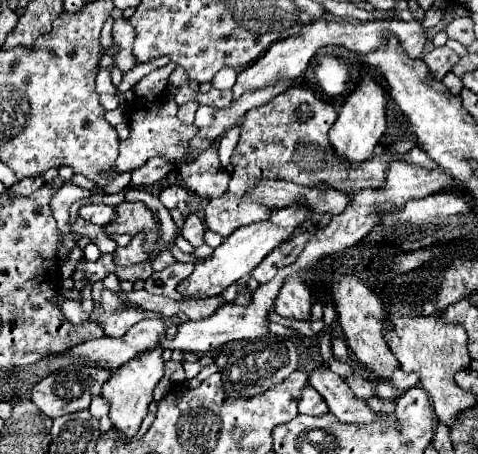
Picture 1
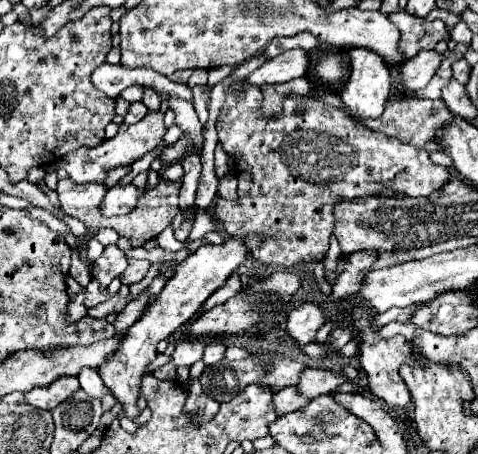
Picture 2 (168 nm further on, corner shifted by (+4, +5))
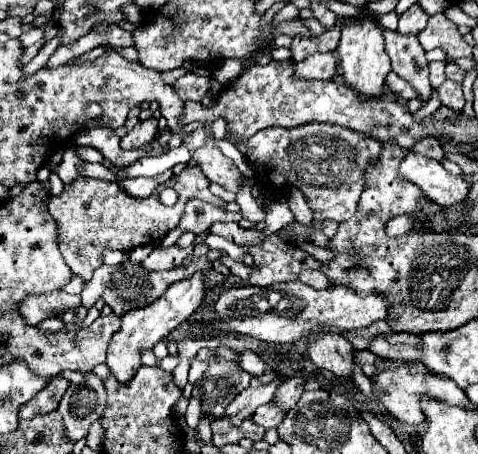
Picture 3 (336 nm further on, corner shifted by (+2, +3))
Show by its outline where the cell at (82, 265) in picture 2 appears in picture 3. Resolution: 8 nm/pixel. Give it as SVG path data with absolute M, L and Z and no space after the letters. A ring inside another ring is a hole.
M186 167L180 175L174 175L172 179L168 179L168 183L164 183L164 187L174 187L174 191L178 193L176 205L164 207L158 201L158 195L164 187L156 187L156 191L148 199L132 199L130 195L124 197L124 191L120 191L118 181L80 177L80 179L76 179L76 183L64 185L64 191L58 197L52 197L48 201L48 213L56 221L56 227L60 233L60 241L58 241L60 251L62 251L68 267L76 275L80 275L84 281L88 281L92 277L94 269L102 265L100 255L106 249L132 251L140 245L154 245L168 231L176 229L184 215L184 205L190 199L200 199L200 201L206 201L210 205L224 209L226 203L222 199L214 197L210 193L208 185L210 185L210 181L200 171L200 167Z

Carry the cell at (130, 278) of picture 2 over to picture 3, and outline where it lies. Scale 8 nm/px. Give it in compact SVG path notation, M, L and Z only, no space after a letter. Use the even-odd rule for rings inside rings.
M172 245L172 247L156 247L144 261L144 269L148 271L162 271L162 269L174 269L174 267L180 267L184 257L188 257L190 253L194 251L194 245L190 247L178 247L178 245Z

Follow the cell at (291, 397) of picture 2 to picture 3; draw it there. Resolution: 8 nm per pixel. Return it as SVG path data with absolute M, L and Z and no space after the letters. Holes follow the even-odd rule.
M260 405L256 409L256 413L252 415L252 421L256 421L256 425L262 425L264 429L272 429L278 427L280 421L284 419L284 413L274 405Z

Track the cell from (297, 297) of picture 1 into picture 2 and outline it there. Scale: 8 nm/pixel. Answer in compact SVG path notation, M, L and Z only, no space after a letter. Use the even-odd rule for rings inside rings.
M310 301L298 303L296 309L292 309L288 315L288 333L300 343L314 341L316 331L322 325L324 325L322 311L316 303L310 303Z

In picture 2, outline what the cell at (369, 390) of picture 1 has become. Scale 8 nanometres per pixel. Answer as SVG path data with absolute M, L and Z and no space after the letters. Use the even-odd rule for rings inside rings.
M306 369L302 373L302 379L298 383L298 391L304 393L308 399L314 399L318 395L328 395L342 383L346 383L348 377L340 371L330 369Z

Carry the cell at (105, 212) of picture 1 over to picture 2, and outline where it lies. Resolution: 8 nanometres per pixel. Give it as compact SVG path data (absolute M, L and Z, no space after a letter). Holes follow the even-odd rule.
M124 185L124 187L112 187L106 191L102 205L100 205L100 213L106 217L114 217L114 215L124 215L130 213L136 205L136 195L142 193L142 189L136 189L134 185Z

